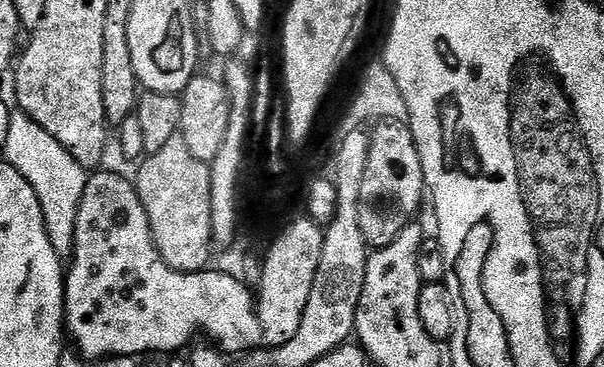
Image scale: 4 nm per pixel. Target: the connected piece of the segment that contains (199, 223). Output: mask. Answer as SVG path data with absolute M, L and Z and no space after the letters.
M179 133L165 145L138 163L139 171L133 174L135 190L141 196L145 216L149 216L149 228L157 252L169 264L169 268L182 274L195 274L208 269L213 251L211 240L211 167L197 160L189 152Z

